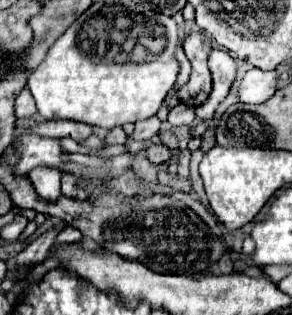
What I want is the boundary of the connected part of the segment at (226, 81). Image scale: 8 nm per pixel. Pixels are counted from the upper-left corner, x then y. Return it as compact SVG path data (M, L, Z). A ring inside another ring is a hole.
M214 48L212 54L210 54L210 60L208 60L208 66L210 66L210 72L212 72L214 90L212 90L208 102L204 102L202 106L196 108L196 116L203 121L203 124L191 129L191 138L202 136L208 127L208 120L210 120L212 114L216 112L218 104L228 96L230 86L232 86L232 82L236 80L236 70L238 70L238 66L236 66L236 60L234 60L228 52Z

